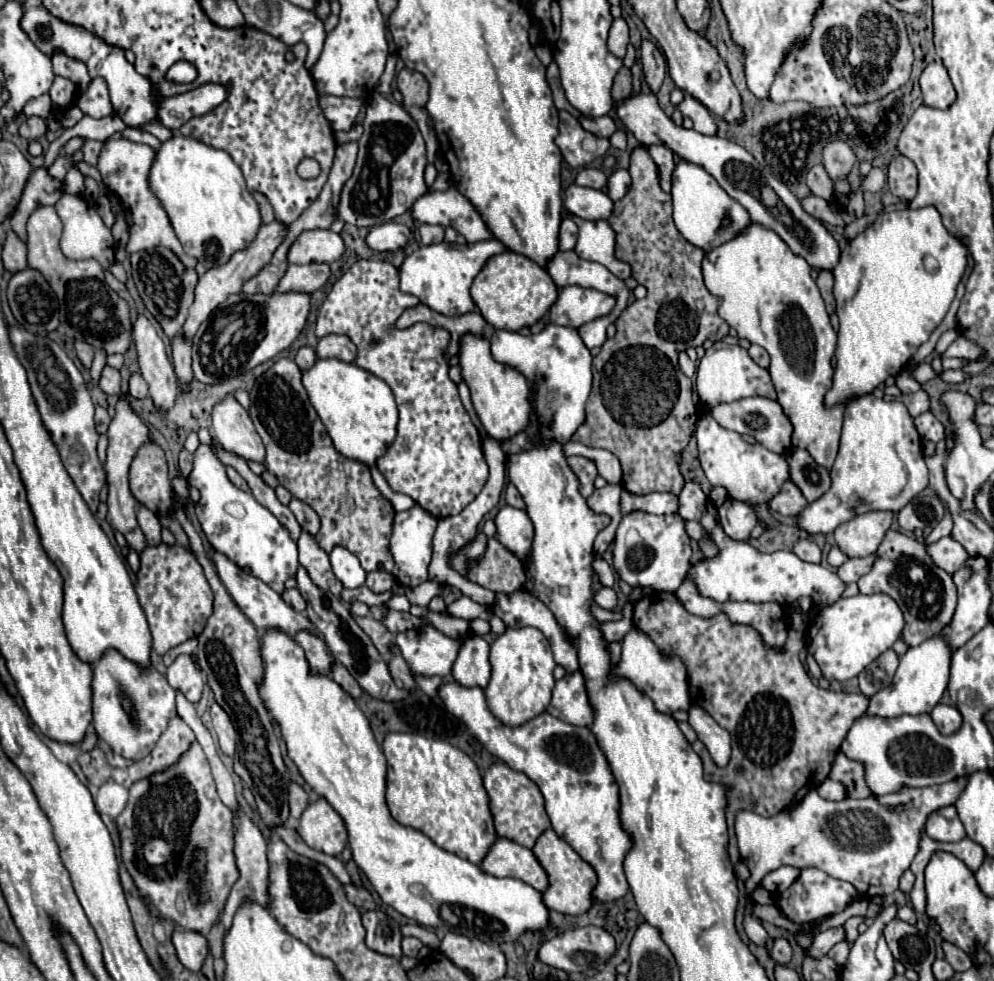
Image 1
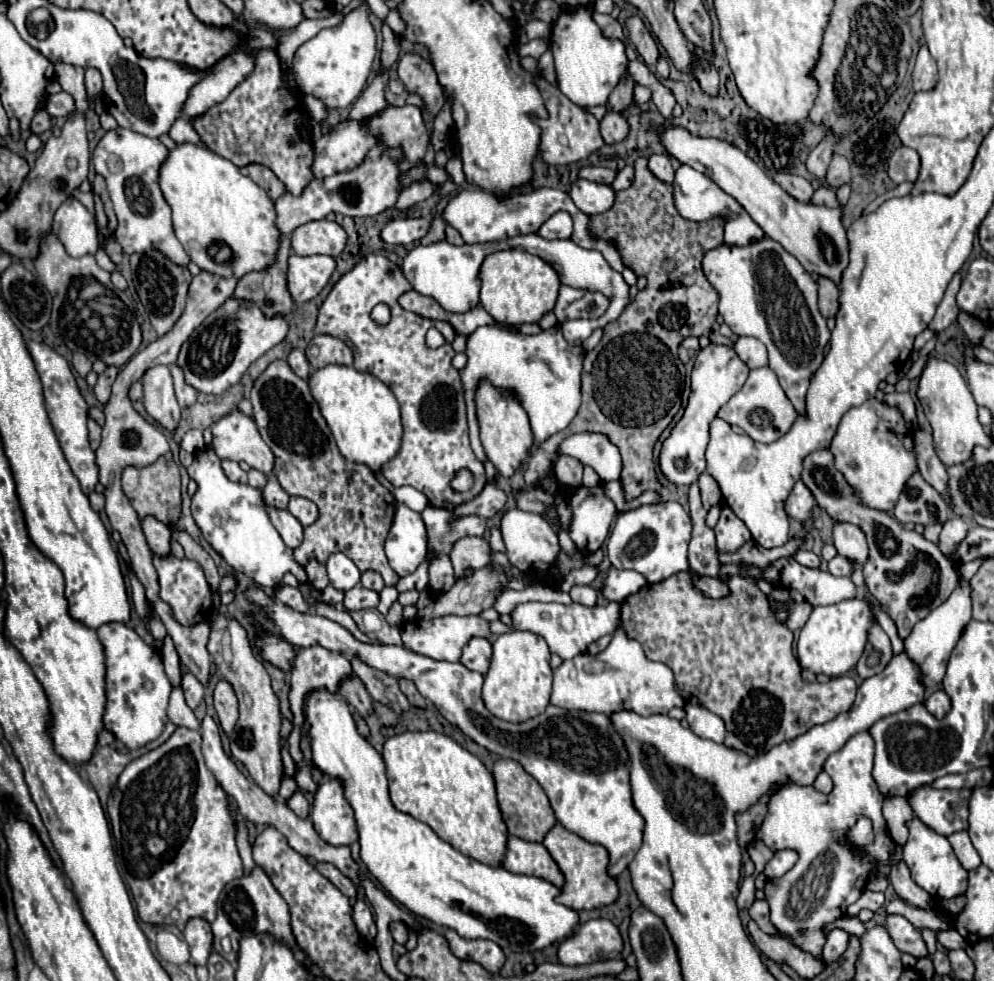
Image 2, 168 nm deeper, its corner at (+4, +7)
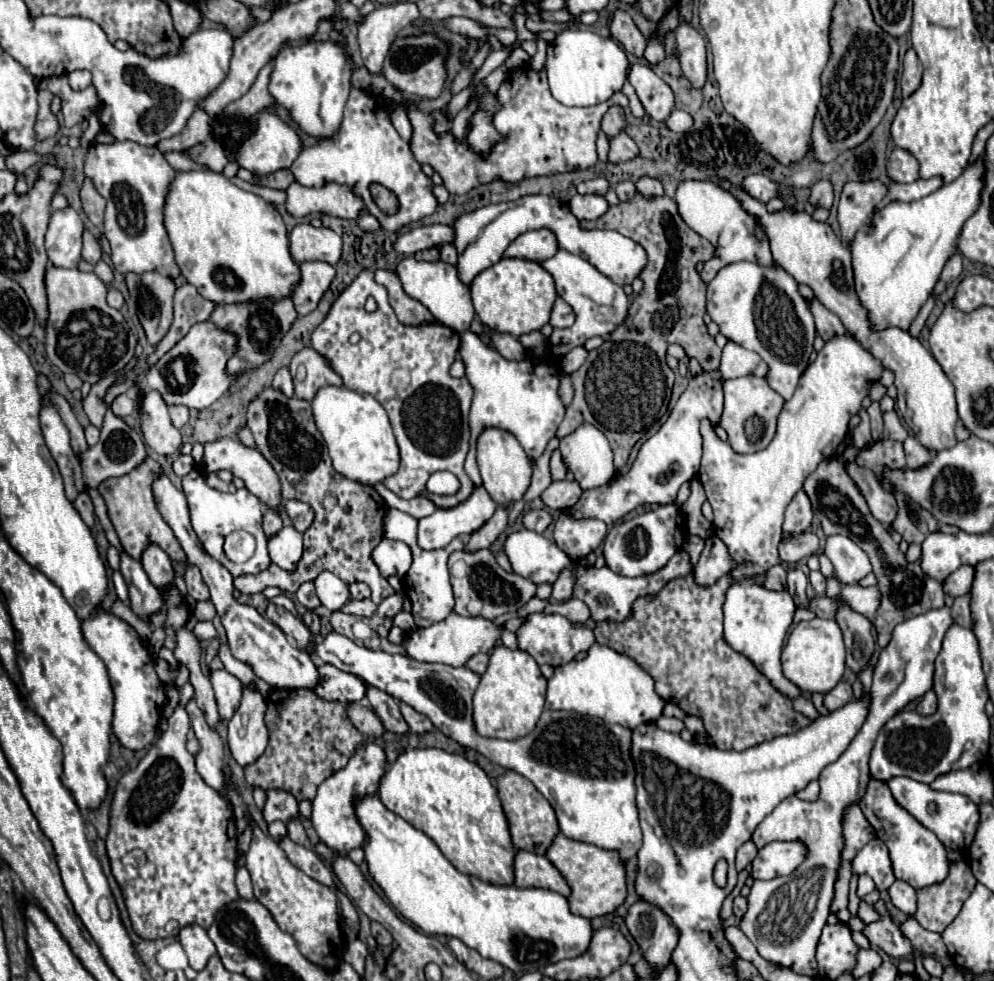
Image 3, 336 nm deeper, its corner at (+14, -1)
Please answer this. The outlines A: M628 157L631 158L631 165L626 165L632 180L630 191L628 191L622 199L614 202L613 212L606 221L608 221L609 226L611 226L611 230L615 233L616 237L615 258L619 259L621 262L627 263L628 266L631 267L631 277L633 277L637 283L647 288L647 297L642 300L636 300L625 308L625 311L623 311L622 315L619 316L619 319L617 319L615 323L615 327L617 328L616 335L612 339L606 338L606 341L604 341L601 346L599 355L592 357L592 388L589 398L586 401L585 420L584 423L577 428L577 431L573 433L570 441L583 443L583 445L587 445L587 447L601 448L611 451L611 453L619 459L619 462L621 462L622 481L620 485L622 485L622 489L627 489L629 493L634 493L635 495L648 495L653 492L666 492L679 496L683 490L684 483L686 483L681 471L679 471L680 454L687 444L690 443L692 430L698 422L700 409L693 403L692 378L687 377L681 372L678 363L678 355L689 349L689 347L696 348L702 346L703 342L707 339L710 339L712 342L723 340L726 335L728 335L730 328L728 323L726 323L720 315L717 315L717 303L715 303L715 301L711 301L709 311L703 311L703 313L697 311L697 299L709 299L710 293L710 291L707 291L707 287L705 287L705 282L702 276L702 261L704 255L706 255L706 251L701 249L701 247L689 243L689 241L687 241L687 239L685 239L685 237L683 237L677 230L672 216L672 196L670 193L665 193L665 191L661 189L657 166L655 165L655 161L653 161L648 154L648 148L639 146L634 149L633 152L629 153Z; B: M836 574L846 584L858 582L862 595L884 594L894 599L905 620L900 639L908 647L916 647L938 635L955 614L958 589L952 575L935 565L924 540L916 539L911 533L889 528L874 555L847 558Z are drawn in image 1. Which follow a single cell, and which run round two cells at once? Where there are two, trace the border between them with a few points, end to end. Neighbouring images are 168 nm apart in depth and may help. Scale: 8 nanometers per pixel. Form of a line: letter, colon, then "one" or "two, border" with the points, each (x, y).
A: one
B: two, border (874, 553), (875, 558), (872, 566), (858, 581)

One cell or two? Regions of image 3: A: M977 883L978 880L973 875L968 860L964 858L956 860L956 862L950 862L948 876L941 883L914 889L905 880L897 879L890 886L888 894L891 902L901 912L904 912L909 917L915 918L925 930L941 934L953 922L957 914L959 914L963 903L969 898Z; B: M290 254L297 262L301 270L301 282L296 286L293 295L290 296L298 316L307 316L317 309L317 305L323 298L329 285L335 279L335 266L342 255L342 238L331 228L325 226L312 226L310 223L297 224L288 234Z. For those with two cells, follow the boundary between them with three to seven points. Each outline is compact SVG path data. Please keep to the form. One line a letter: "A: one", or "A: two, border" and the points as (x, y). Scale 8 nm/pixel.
A: two, border (916, 889), (916, 909), (912, 916)
B: two, border (300, 265), (304, 261), (321, 260), (327, 261), (334, 266)

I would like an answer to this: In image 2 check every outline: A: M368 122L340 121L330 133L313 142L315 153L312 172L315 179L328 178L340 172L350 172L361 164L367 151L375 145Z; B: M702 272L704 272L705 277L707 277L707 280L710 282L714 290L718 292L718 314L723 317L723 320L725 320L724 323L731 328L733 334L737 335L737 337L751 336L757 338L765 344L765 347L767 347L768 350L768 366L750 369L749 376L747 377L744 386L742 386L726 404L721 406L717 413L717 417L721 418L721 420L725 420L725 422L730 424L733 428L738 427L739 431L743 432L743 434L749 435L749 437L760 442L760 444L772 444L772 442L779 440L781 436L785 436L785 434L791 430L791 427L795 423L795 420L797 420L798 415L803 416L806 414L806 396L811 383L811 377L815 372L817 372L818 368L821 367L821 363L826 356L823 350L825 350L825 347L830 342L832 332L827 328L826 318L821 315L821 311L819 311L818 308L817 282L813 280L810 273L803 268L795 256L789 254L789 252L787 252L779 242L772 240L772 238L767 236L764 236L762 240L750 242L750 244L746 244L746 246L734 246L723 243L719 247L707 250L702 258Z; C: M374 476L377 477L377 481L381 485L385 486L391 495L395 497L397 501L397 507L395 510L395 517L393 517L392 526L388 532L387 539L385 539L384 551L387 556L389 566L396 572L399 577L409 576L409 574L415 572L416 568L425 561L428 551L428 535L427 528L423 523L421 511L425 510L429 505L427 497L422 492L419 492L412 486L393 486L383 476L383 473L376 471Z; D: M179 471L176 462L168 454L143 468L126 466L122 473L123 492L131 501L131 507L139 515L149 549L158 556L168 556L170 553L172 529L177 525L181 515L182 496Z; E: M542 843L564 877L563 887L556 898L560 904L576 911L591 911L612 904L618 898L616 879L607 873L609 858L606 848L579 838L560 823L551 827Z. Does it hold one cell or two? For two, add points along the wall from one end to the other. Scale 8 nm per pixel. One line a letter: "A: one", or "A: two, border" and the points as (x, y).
A: one
B: two, border (767, 367), (776, 376), (782, 391), (798, 414)
C: two, border (397, 503), (405, 503), (419, 512)
D: two, border (140, 519), (148, 514), (154, 515), (172, 528)
E: one

